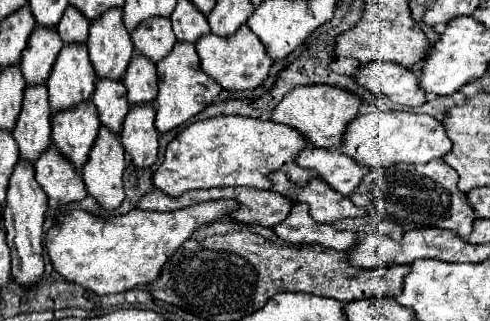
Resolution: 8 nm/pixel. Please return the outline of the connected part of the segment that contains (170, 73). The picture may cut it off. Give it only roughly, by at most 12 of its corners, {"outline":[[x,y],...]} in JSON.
{"outline":[[194,44],[158,68],[156,128],[168,132],[220,94]]}

